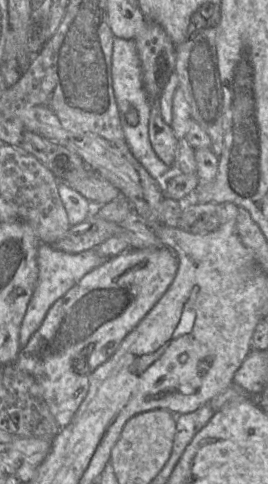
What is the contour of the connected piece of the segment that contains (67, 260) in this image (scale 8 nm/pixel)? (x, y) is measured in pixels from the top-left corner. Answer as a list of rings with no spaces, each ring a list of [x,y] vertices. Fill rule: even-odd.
[[[41,244],[39,246],[38,280],[20,328],[19,341],[22,347],[27,344],[31,336],[40,328],[52,305],[76,285],[87,273],[105,261],[106,259],[98,255],[95,249],[80,253],[68,253],[58,250],[50,244]]]

